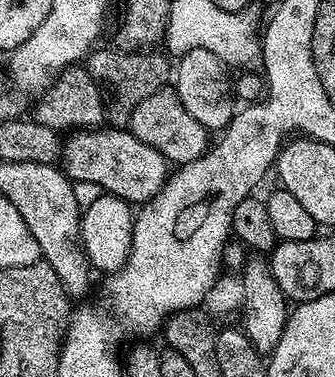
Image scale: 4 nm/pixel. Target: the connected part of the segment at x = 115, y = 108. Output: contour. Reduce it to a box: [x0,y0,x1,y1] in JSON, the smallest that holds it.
[84,49,172,129]

